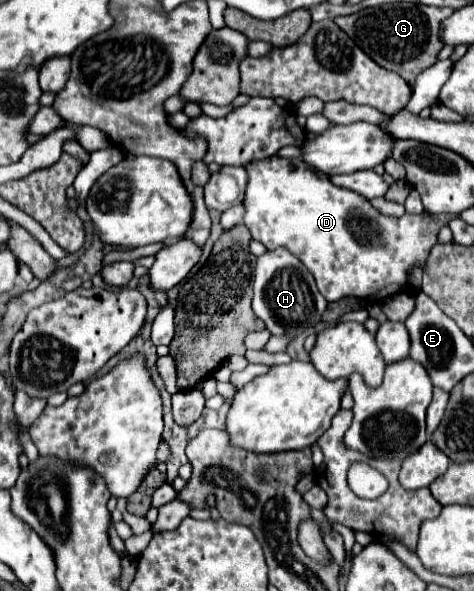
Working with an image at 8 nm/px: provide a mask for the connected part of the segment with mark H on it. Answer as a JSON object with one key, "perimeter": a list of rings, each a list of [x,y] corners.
{"perimeter":[[[285,247],[265,251],[257,259],[253,279],[253,311],[265,323],[273,335],[301,335],[321,323],[321,315],[327,307],[325,297],[319,293],[309,269],[297,261]]]}

